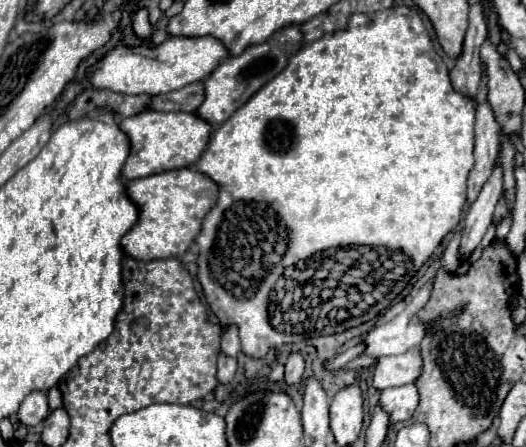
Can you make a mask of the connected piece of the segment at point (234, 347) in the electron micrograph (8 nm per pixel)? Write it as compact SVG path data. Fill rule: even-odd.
M229 324L223 328L223 340L221 340L221 352L229 354L229 356L237 356L241 350L239 346L239 334L237 334L237 326Z

